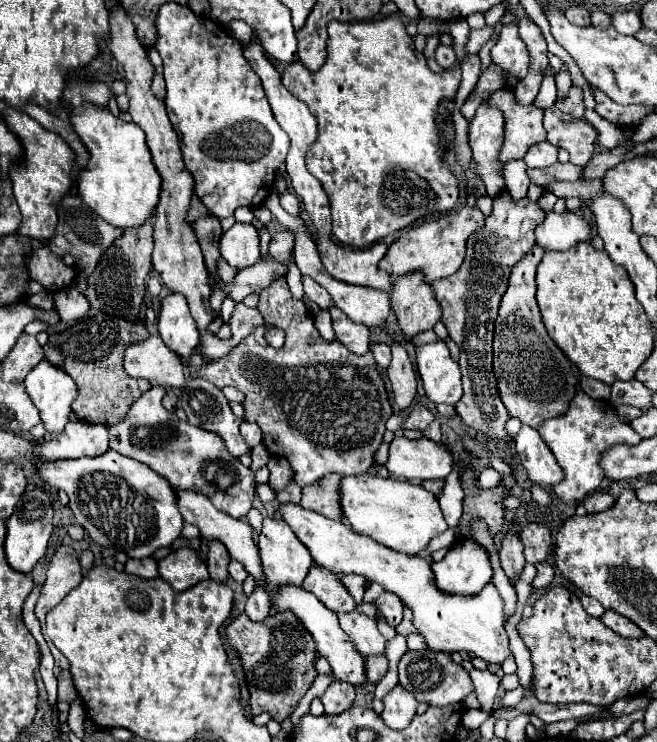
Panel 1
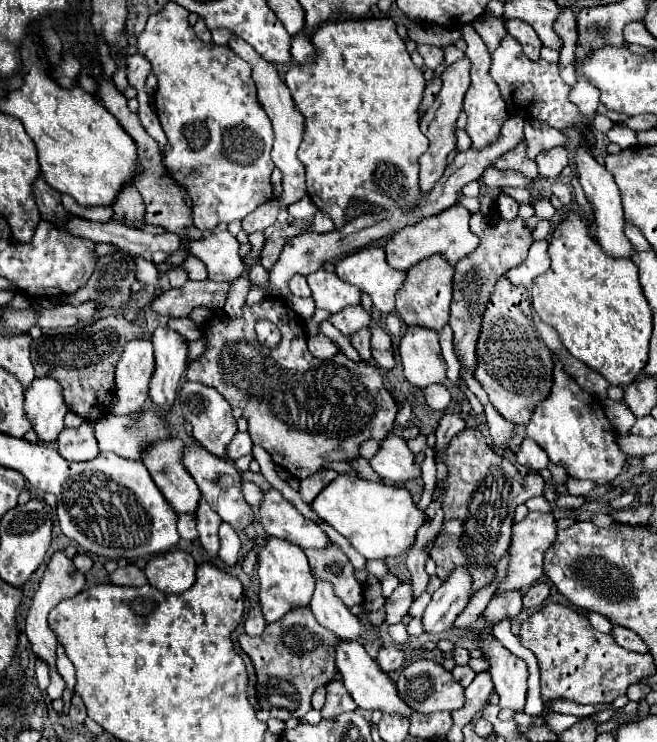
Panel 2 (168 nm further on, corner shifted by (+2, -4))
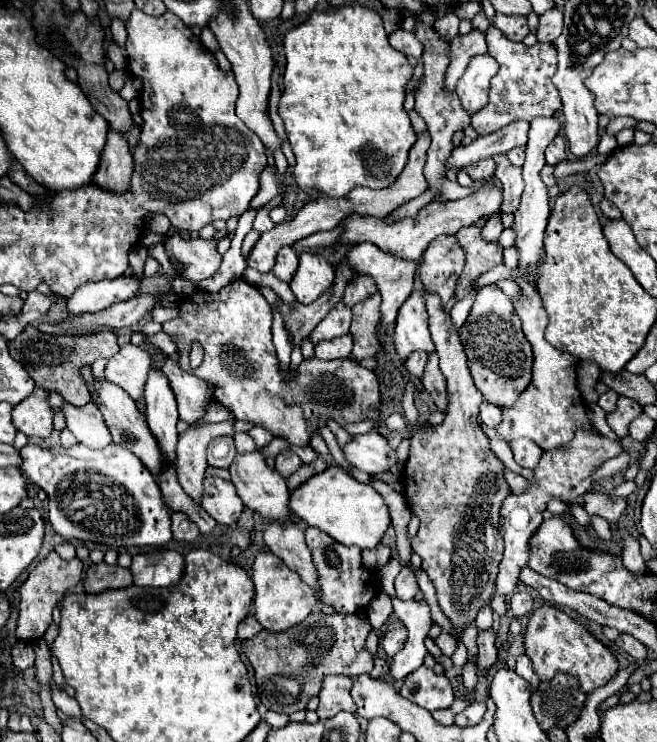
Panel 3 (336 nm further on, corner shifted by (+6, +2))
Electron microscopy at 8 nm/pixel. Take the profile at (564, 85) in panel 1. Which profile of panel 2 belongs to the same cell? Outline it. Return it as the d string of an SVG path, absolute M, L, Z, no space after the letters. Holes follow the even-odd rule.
M563 8L553 24L553 30L557 32L557 36L563 40L563 52L561 52L561 62L563 64L571 64L571 52L575 48L575 14L569 8Z

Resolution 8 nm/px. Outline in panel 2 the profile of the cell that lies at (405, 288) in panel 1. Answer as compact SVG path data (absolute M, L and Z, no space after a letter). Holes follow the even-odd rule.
M433 254L427 260L421 260L407 272L407 278L397 292L397 312L405 324L423 324L433 330L441 330L449 320L449 304L451 304L451 290L453 290L453 274L455 268L441 256Z

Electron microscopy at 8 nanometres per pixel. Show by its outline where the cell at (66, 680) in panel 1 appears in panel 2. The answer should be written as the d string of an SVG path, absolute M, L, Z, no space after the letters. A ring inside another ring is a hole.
M49 670L49 678L51 678L51 682L47 686L47 696L51 700L57 700L57 698L61 698L61 694L65 690L65 682L57 670Z

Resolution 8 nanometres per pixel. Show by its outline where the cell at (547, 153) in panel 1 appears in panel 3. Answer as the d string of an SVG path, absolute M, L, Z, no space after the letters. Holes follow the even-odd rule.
M555 136L553 142L545 150L545 160L549 166L557 166L561 160L565 160L565 138Z

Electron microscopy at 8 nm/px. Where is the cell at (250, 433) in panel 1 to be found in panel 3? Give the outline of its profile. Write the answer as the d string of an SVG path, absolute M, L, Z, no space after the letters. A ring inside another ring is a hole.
M217 436L209 442L209 448L207 448L209 466L229 468L235 456L237 456L237 450L235 450L235 438L233 436Z

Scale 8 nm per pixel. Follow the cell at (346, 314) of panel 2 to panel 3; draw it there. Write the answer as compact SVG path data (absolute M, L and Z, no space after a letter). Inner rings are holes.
M355 276L347 288L345 288L345 294L343 294L343 304L353 308L355 304L363 302L367 296L371 296L375 292L375 282L369 278L369 276Z

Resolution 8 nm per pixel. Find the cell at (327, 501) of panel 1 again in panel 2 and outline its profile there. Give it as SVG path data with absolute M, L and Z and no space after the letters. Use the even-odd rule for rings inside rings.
M317 470L313 476L301 480L301 486L299 486L299 492L301 492L301 498L305 504L311 504L311 500L315 500L315 496L331 482L337 478L337 472L333 470Z

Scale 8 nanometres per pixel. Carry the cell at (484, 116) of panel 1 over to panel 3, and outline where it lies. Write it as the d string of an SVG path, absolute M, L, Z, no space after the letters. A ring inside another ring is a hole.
M489 54L471 58L467 72L461 76L457 84L457 96L461 106L473 116L479 108L487 106L489 102L489 78L493 78L499 70L499 64Z

